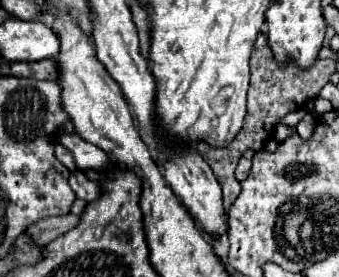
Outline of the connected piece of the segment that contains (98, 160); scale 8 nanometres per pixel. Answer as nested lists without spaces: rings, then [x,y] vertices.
[[[76,133],[62,135],[62,137],[58,139],[58,143],[64,145],[64,147],[72,153],[74,163],[76,163],[78,169],[88,169],[88,167],[92,167],[92,169],[100,171],[100,169],[104,169],[104,167],[108,165],[108,155],[106,155],[100,147],[96,147],[96,145],[84,141],[82,137],[78,137]]]

